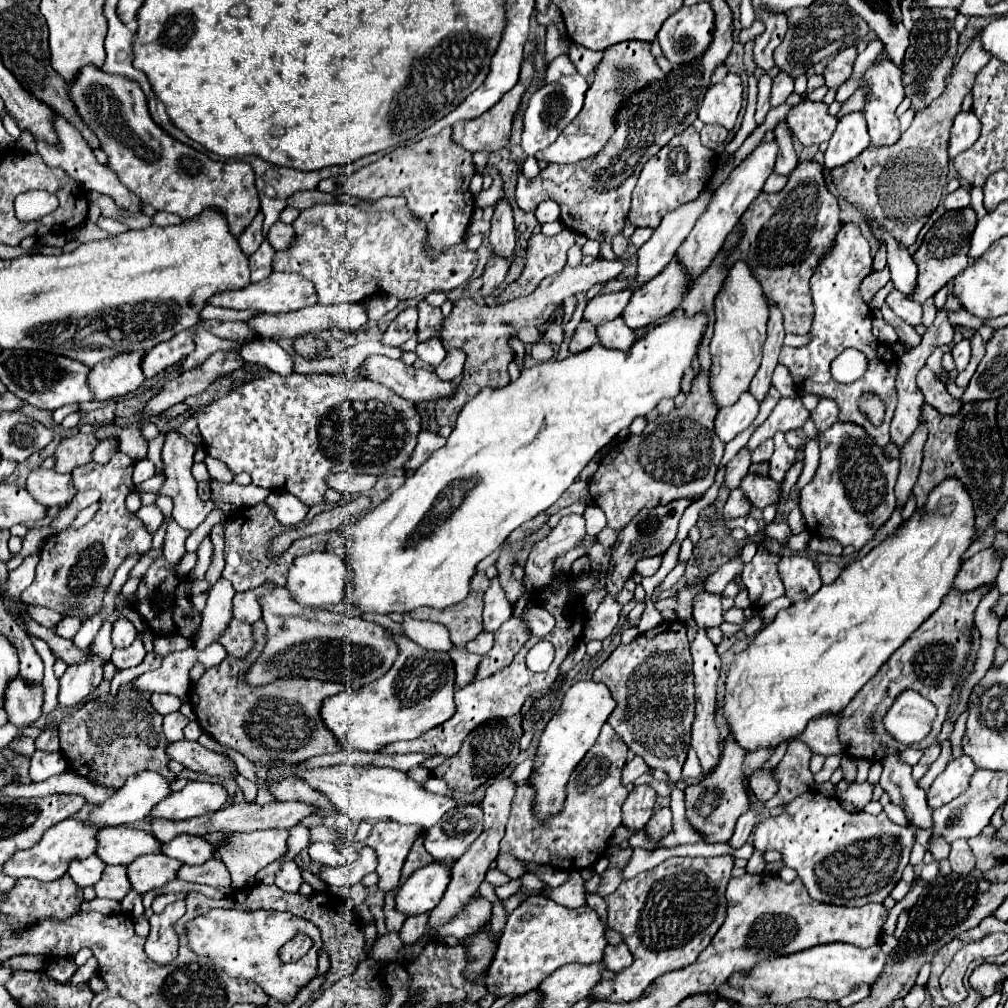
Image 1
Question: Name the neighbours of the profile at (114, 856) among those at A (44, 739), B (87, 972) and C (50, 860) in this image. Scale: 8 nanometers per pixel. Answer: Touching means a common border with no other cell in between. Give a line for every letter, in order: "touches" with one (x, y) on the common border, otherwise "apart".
A: apart
B: apart
C: touches (96, 842)

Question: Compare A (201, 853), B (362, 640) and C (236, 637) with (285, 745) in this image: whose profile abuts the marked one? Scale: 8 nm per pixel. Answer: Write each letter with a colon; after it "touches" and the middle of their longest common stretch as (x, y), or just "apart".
A: apart
B: touches (287, 678)
C: touches (251, 650)

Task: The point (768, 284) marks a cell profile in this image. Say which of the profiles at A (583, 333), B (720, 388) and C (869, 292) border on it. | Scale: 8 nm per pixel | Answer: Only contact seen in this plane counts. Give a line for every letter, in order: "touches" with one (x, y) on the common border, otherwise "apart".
A: apart
B: touches (753, 276)
C: apart

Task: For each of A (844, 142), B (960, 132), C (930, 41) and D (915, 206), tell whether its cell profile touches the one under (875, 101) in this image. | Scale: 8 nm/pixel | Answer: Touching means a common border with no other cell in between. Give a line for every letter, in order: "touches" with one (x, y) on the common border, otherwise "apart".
A: touches (866, 126)
B: apart
C: touches (902, 81)
D: touches (887, 145)

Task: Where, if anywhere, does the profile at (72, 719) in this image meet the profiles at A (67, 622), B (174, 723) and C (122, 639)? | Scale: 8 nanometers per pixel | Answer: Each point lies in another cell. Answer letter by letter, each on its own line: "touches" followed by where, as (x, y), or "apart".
A: apart
B: touches (163, 732)
C: apart

